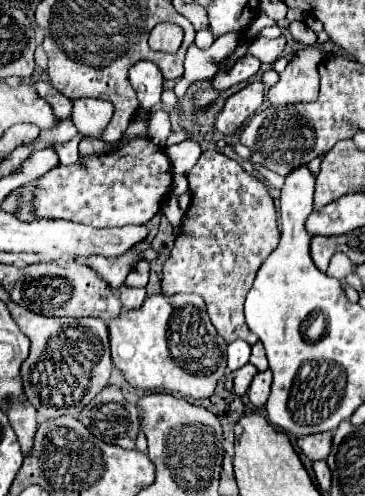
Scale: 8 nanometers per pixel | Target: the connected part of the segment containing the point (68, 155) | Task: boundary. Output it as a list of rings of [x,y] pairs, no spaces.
[[[76,135],[74,139],[66,141],[66,143],[54,143],[52,149],[58,153],[60,163],[62,165],[70,165],[70,163],[78,163],[78,143],[82,141],[82,135]]]

